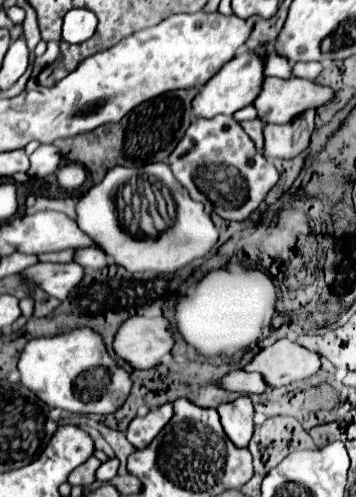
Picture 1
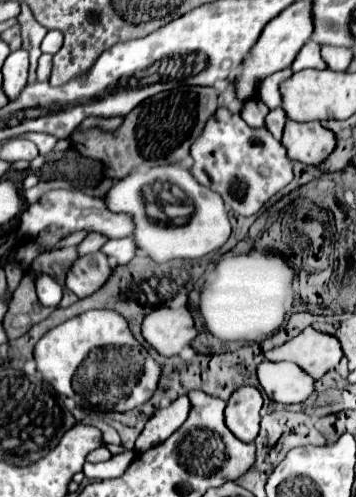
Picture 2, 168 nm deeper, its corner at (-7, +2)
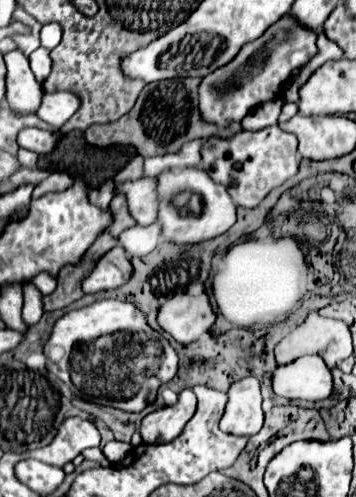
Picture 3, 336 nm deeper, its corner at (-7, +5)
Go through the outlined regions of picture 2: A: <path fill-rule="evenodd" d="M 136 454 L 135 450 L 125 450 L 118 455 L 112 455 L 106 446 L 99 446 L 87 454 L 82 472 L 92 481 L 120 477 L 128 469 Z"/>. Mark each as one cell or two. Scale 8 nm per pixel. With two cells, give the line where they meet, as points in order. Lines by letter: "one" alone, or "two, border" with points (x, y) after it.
A: two, border (112, 455), (107, 460), (93, 463), (86, 462)

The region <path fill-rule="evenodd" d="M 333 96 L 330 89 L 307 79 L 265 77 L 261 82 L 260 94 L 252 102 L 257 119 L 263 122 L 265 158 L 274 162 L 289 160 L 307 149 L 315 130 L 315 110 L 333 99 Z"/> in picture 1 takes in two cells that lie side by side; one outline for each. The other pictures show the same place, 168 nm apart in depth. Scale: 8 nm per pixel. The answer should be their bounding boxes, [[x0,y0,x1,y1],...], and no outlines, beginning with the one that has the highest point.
[[252,76,333,124],[263,109,315,162]]

